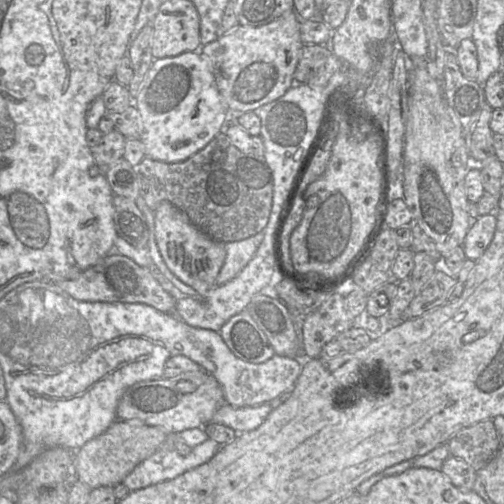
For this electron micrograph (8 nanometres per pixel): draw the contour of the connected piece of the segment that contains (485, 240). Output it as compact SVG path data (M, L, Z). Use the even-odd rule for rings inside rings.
M493 214L479 216L469 228L462 247L467 259L478 261L489 248L497 227Z

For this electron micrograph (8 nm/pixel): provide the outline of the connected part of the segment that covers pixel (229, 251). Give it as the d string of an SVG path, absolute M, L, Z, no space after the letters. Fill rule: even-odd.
M263 231L243 240L225 243L226 257L215 286L220 286L236 277L253 258L262 240Z

